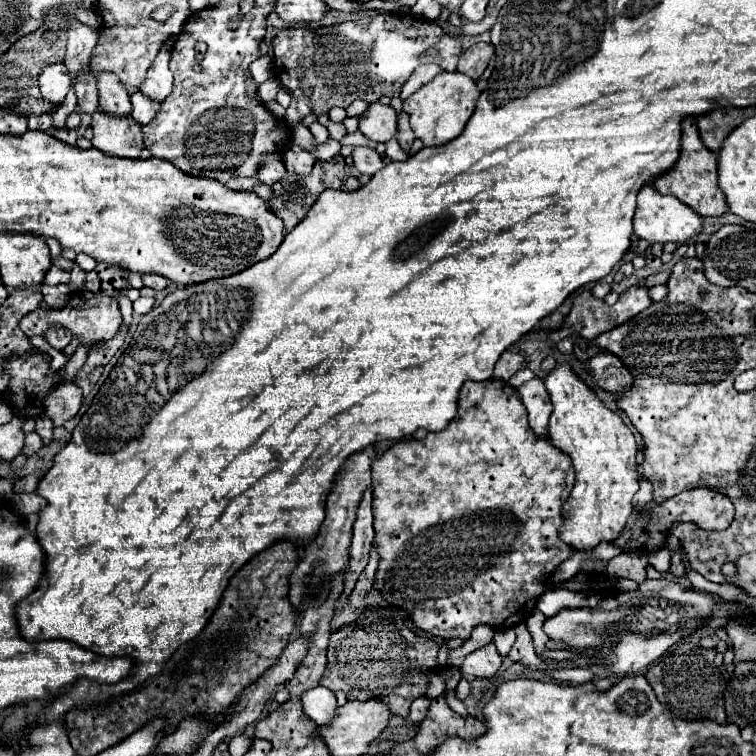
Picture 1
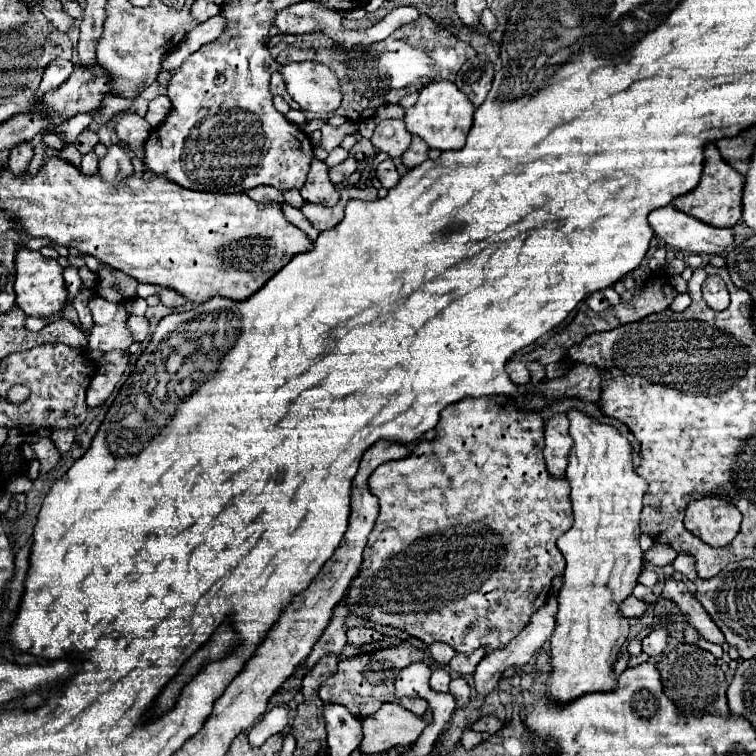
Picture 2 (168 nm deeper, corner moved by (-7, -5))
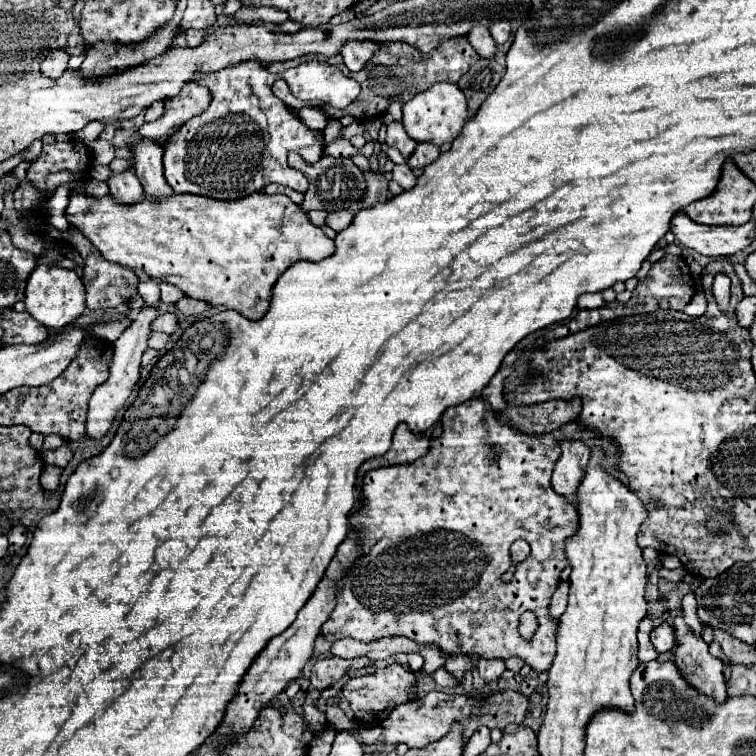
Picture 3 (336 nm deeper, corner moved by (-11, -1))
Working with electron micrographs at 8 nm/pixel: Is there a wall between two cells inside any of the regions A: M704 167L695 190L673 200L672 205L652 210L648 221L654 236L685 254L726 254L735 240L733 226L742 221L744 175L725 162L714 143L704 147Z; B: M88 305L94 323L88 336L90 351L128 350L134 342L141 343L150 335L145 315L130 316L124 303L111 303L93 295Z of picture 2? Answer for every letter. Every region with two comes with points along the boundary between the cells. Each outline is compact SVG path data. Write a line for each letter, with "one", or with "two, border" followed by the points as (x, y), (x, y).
A: two, border (671, 205), (688, 215), (716, 227), (732, 227)
B: two, border (130, 316), (127, 319), (126, 327), (136, 341)

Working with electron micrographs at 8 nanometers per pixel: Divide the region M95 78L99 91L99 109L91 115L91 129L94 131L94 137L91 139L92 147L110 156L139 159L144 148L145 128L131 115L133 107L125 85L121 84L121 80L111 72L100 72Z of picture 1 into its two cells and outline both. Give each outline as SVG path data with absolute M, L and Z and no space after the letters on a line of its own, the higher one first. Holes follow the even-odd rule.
M100 72L95 75L99 91L99 108L111 116L128 116L132 105L128 91L121 80L111 72Z
M102 109L92 113L92 147L114 157L139 159L144 148L143 125L131 114L111 116Z

